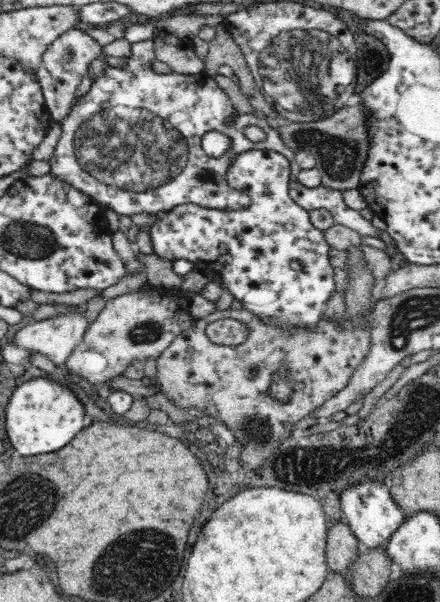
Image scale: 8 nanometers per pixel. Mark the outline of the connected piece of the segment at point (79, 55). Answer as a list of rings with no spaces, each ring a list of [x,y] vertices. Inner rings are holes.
[[[80,29],[66,30],[64,34],[60,34],[42,54],[42,62],[40,68],[36,72],[36,77],[42,88],[43,97],[45,98],[45,106],[51,114],[52,122],[64,120],[75,102],[75,95],[78,86],[82,82],[82,78],[88,72],[88,65],[96,57],[104,57],[104,61],[112,67],[124,69],[127,59],[124,56],[108,56],[103,54],[104,46],[100,46],[91,36],[88,36]]]

